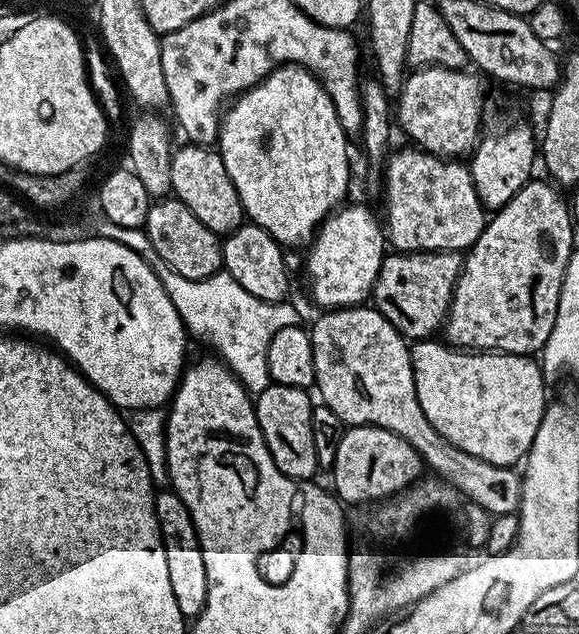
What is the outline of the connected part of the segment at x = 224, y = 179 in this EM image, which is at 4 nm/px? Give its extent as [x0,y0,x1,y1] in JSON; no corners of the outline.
[171,144,244,236]

